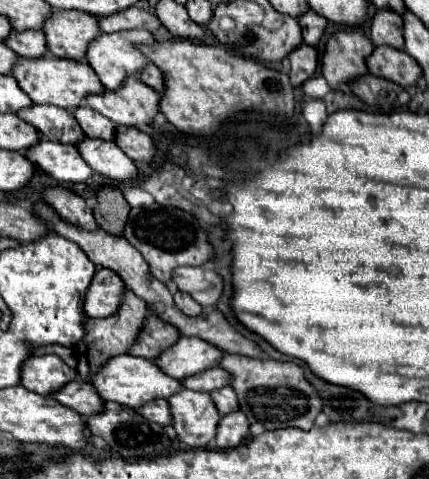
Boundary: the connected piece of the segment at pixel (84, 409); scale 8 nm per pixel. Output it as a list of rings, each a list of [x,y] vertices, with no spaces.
[[[75,379],[73,383],[69,383],[69,387],[65,387],[61,395],[55,395],[55,399],[65,403],[65,407],[73,407],[75,411],[81,411],[81,415],[85,417],[99,415],[101,411],[105,411],[103,397],[95,391],[93,385],[81,379]]]

